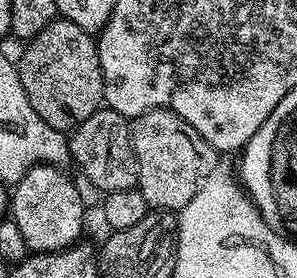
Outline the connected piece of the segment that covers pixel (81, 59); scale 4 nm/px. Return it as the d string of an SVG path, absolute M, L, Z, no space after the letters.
M60 17L53 19L43 33L39 33L33 39L24 44L25 52L21 59L16 60L19 81L23 81L23 89L27 93L27 101L31 101L31 109L51 125L51 129L59 129L66 133L72 133L91 113L102 110L105 103L103 93L103 69L99 65L99 53L97 41L92 35L88 35L79 25Z

